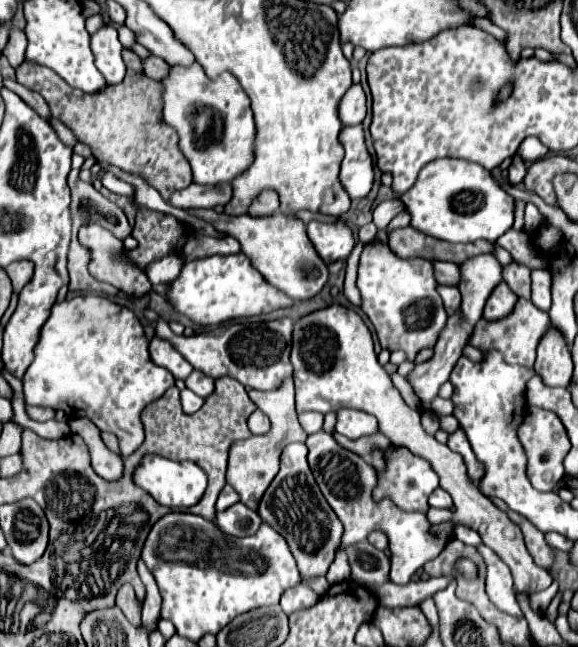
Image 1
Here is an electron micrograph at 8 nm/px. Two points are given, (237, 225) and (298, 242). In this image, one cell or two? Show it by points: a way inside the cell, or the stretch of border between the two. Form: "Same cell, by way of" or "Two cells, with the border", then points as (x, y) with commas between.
Same cell, by way of (268, 233)

